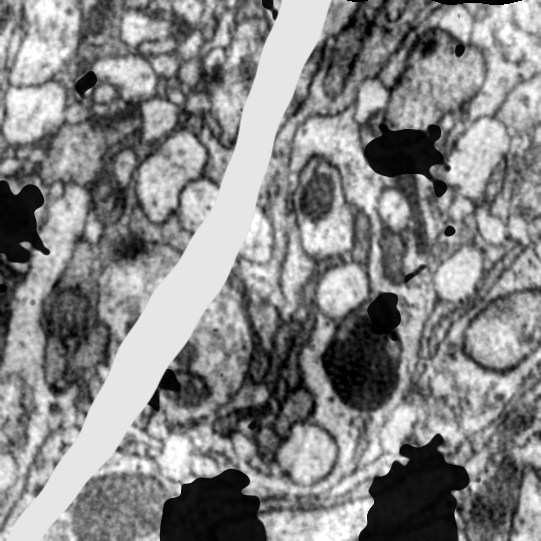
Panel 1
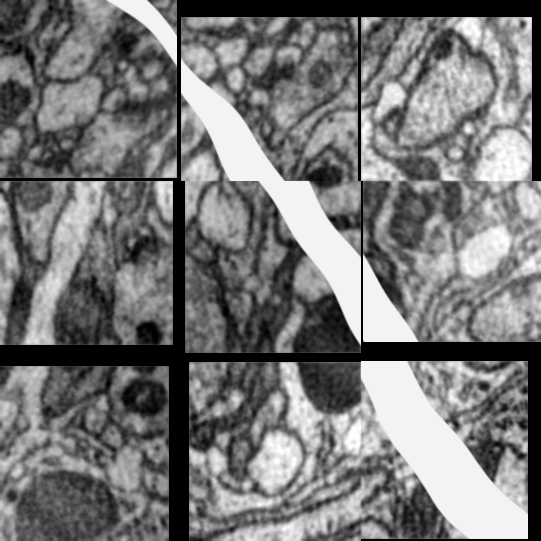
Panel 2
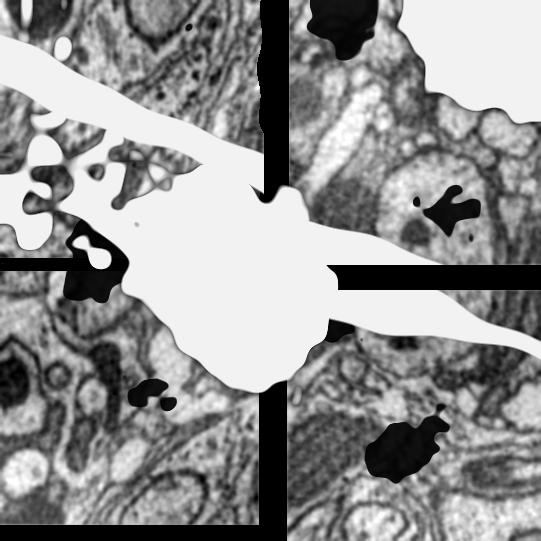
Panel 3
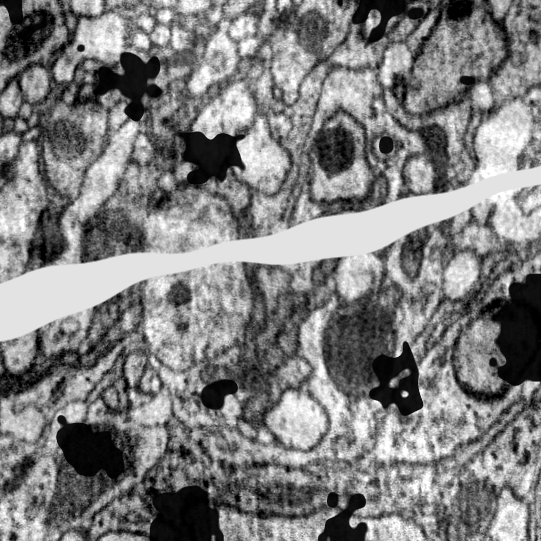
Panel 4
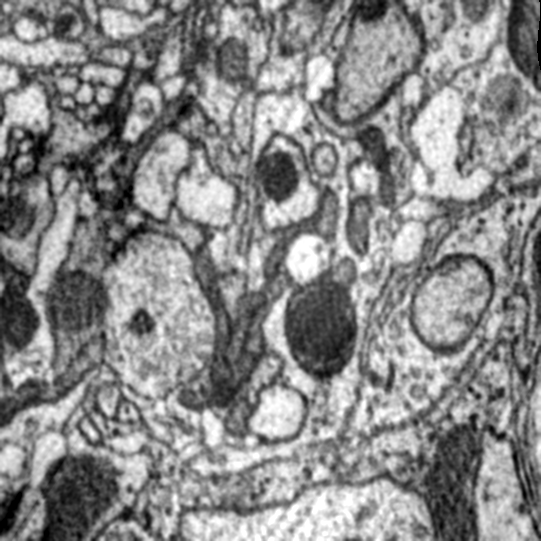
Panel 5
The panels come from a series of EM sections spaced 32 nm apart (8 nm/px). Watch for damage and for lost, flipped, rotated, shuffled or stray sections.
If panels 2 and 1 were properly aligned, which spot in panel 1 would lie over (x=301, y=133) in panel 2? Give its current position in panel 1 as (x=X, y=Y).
(x=283, y=148)

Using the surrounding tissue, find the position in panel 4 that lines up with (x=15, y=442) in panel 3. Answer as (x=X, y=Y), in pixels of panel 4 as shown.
(x=337, y=203)

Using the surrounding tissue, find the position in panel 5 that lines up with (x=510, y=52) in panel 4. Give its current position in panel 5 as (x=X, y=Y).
(x=430, y=40)

